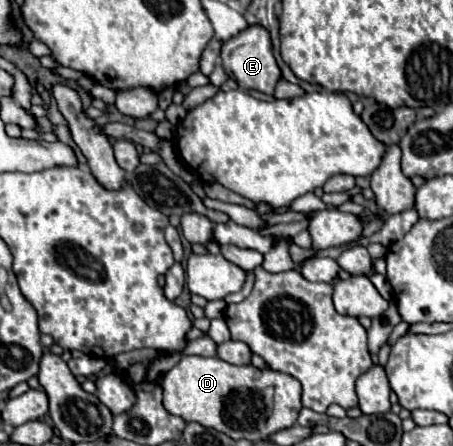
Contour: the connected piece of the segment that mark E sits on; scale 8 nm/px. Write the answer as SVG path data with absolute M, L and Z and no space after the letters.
M250 25L244 31L240 31L238 35L224 41L220 57L222 57L222 67L226 75L230 75L242 89L254 89L254 91L272 95L274 85L280 79L280 69L272 53L270 33L262 25Z

